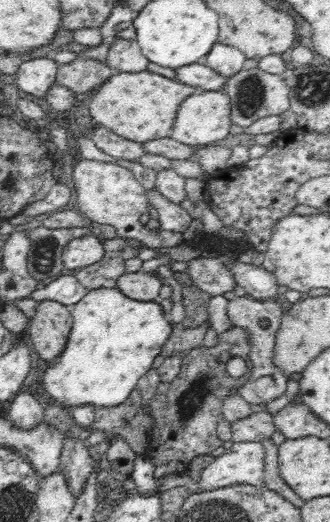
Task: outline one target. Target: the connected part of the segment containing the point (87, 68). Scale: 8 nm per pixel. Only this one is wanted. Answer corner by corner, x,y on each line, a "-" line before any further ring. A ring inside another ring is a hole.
78,57
70,64
59,66
55,83
86,97
117,73
106,62
92,58
82,61

